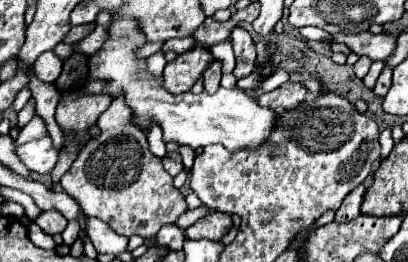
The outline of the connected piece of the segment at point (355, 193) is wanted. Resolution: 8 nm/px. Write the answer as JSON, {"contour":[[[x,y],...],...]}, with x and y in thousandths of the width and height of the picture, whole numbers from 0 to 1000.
{"contour":[[[882,702],[882,710],[873,710],[873,718],[843,756],[838,786],[833,786],[828,809],[824,809],[824,840],[828,840],[828,847],[853,847],[853,840],[882,824],[882,779],[887,779],[892,733],[897,733],[897,718],[892,718],[892,702]]]}

